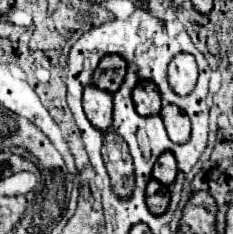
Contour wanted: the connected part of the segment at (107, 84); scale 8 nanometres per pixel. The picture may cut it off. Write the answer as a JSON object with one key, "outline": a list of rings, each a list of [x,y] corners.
{"outline":[[[109,54],[97,64],[93,72],[93,84],[113,94],[123,84],[125,74],[127,74],[127,62],[119,54]]]}

